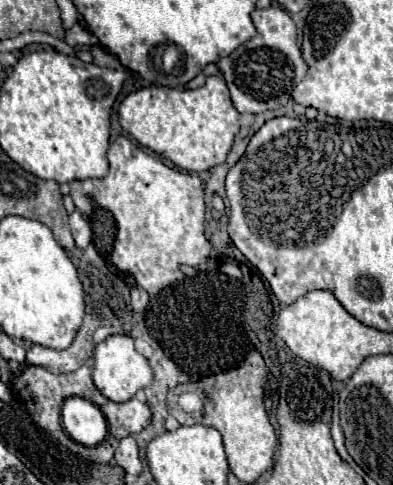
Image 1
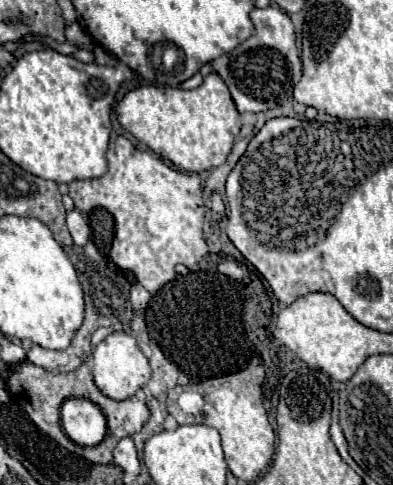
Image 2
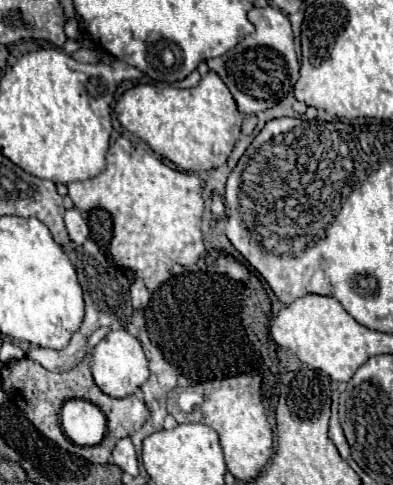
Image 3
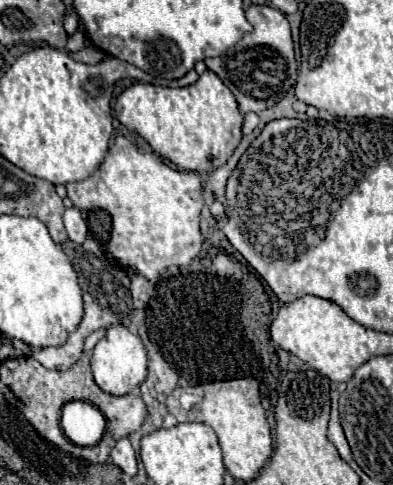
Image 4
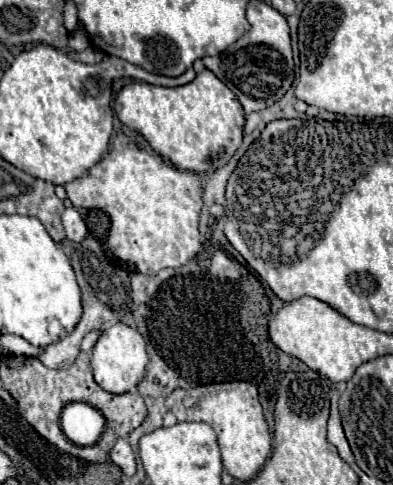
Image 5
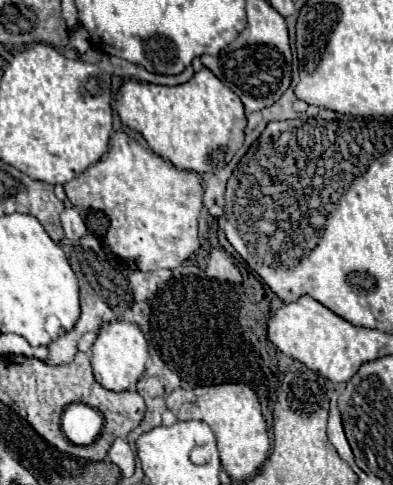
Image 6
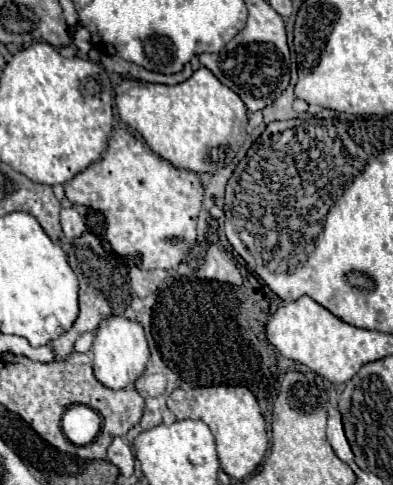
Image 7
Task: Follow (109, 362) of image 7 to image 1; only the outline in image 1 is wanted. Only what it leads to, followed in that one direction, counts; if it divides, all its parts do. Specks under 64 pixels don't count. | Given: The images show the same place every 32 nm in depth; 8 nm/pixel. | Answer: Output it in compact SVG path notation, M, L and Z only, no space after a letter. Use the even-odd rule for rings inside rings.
M112 334L94 348L92 380L106 398L114 402L126 402L140 388L146 388L152 382L152 368L148 360L134 348L134 338L130 338L128 334Z

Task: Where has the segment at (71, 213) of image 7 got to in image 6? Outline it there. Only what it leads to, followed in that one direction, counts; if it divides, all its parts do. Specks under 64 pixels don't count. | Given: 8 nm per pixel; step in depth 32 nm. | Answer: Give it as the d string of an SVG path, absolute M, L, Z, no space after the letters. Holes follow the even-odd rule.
M66 208L60 214L60 222L62 222L62 228L64 228L66 238L70 238L70 240L80 240L88 232L86 230L86 224L84 224L84 220L78 214L76 208Z

